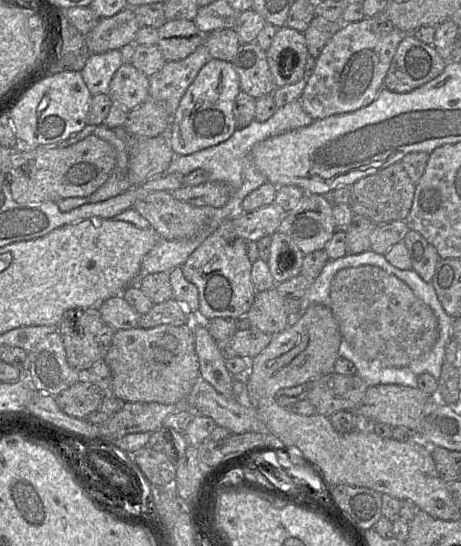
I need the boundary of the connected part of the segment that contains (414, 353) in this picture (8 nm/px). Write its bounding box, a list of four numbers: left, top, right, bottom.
[330,265,439,367]

